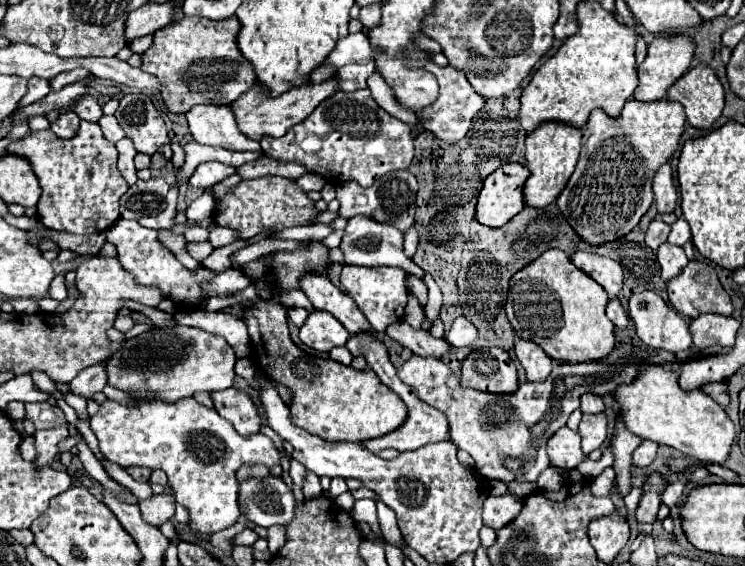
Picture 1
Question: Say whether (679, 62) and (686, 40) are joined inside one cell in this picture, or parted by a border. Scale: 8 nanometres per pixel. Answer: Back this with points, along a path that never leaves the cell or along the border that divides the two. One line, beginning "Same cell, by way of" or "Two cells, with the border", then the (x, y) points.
Same cell, by way of (684, 51)

